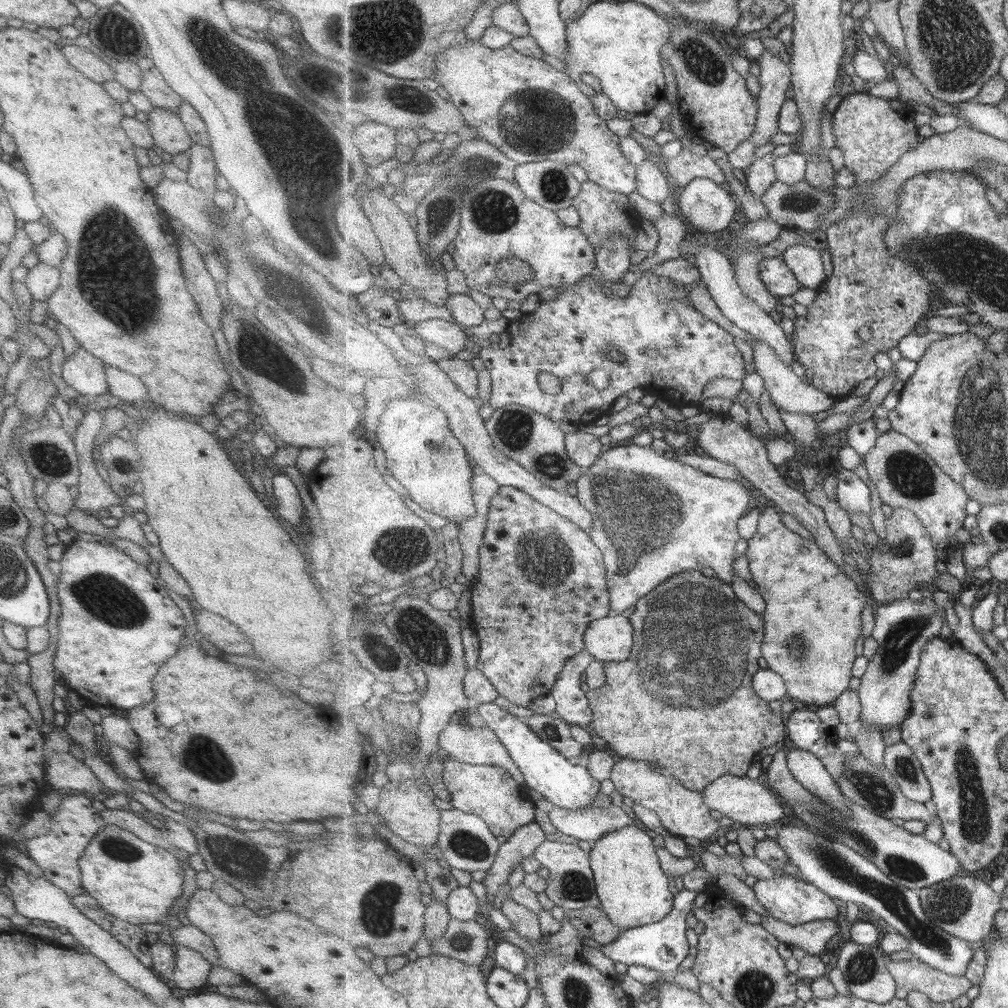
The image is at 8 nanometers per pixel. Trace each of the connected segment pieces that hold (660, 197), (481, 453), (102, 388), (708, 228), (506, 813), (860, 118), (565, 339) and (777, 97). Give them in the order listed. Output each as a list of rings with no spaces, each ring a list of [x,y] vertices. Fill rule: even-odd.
[[[648,159],[637,169],[637,182],[639,193],[656,204],[665,202],[665,198],[671,194],[665,174]]]
[[[426,355],[424,357],[425,358],[419,362],[419,366],[415,366],[417,384],[419,384],[419,388],[421,388],[431,400],[435,400],[435,402],[439,404],[439,408],[442,408],[446,412],[448,418],[451,420],[451,430],[461,441],[461,444],[465,446],[467,452],[469,452],[469,456],[475,460],[479,466],[479,470],[493,477],[501,487],[514,486],[519,490],[529,493],[545,506],[557,511],[557,513],[563,515],[565,518],[576,522],[585,532],[591,533],[591,530],[593,530],[593,515],[583,506],[579,498],[543,484],[541,480],[537,479],[537,477],[531,474],[524,466],[521,466],[517,461],[503,454],[503,451],[495,446],[487,430],[486,420],[483,420],[481,413],[479,414],[479,406],[475,404],[475,400],[467,396],[467,394],[457,386],[457,383],[441,369],[439,364],[433,362],[431,358],[427,358]]]
[[[81,347],[72,356],[65,357],[61,377],[71,388],[71,393],[77,390],[81,394],[93,394],[94,398],[108,391],[105,365]]]
[[[696,178],[681,188],[678,203],[685,223],[701,232],[721,234],[734,228],[738,220],[731,192],[710,178]]]
[[[451,756],[444,763],[444,781],[452,794],[452,806],[467,814],[478,814],[489,824],[498,838],[513,837],[521,827],[535,823],[535,805],[526,785],[517,782],[503,766],[497,764],[474,765],[459,762]]]
[[[852,93],[842,100],[834,114],[834,134],[837,148],[844,155],[845,166],[851,168],[859,184],[869,185],[900,158],[920,146],[916,113],[906,102],[883,99],[868,93]]]
[[[651,270],[641,274],[629,296],[608,298],[601,292],[597,276],[598,273],[587,274],[577,284],[557,287],[556,299],[543,301],[535,312],[524,313],[510,321],[507,333],[511,341],[507,348],[490,347],[480,351],[479,358],[491,376],[489,402],[495,411],[503,405],[520,404],[544,414],[557,424],[569,422],[581,427],[594,424],[601,416],[609,416],[615,400],[633,388],[642,388],[653,392],[657,399],[683,406],[703,402],[703,390],[717,378],[745,380],[745,358],[737,348],[734,336],[691,305],[691,299],[687,297],[689,289],[685,285]],[[595,370],[603,370],[607,374],[608,385],[602,390],[589,380],[589,374]],[[541,372],[558,378],[562,386],[560,393],[551,395],[541,390]]]
[[[766,50],[756,62],[761,69],[759,81],[762,89],[757,99],[760,107],[757,126],[749,141],[759,148],[780,132],[779,115],[792,85],[792,68]]]

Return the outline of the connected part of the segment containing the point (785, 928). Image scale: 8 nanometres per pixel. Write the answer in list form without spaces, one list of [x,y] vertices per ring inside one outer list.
[[[765,915],[761,916],[759,925],[776,935],[787,946],[796,946],[809,955],[817,956],[825,950],[825,943],[839,934],[839,926],[835,921],[836,919],[827,919],[793,926],[771,915]]]

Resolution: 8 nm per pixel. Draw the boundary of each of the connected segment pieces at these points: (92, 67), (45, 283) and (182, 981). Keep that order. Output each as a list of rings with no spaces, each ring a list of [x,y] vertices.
[[[75,45],[60,46],[61,54],[65,61],[85,76],[88,80],[101,85],[106,81],[114,80],[114,73],[111,68],[96,55],[86,48]]]
[[[39,263],[28,269],[24,285],[28,288],[33,300],[47,301],[59,286],[59,268]]]
[[[173,944],[175,949],[175,968],[170,979],[177,988],[189,990],[199,988],[206,983],[211,963],[203,958],[196,950]]]

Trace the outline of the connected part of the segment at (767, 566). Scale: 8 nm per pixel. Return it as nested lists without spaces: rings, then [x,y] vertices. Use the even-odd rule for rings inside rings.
[[[769,507],[762,512],[759,530],[748,541],[746,557],[752,580],[767,601],[764,615],[765,648],[762,647],[762,650],[768,668],[784,678],[789,696],[793,699],[819,708],[827,707],[849,690],[850,682],[855,677],[852,671],[858,657],[855,646],[862,635],[861,616],[867,606],[867,596],[859,590],[857,582],[851,580],[816,542],[789,530],[781,522],[780,509]]]

